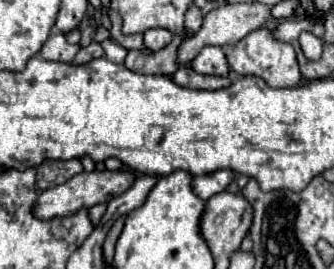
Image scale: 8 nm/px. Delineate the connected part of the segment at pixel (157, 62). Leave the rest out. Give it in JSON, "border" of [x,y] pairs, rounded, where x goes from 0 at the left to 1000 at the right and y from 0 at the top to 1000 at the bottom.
{"border":[[[518,138],[518,152],[464,197],[428,197],[428,190],[386,190],[374,212],[374,249],[386,264],[416,264],[428,279],[518,279],[524,242],[524,182],[554,138]]]}

